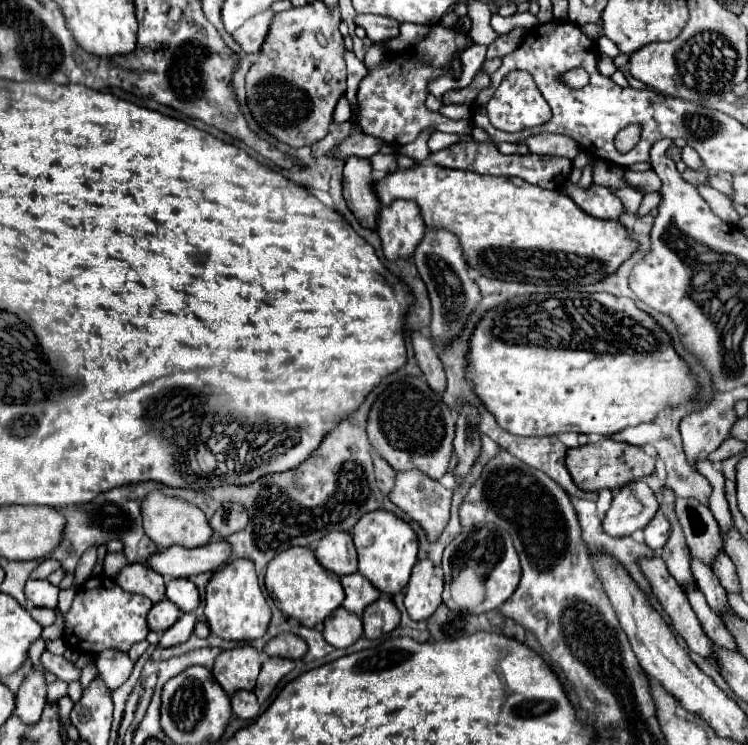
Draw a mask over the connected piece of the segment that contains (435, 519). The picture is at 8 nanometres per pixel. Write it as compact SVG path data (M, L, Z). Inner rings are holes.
M414 469L414 471L400 471L396 473L396 481L394 481L394 489L390 491L388 499L398 505L402 511L406 511L412 519L416 519L424 531L428 533L428 539L436 539L442 529L448 523L450 517L450 499L452 499L452 489L442 487L440 481L430 479L428 475L424 475L422 471Z

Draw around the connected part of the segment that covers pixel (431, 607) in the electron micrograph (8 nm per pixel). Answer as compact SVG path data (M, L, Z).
M422 559L412 567L408 587L404 591L404 605L414 621L426 621L442 603L444 581L434 573L430 559Z

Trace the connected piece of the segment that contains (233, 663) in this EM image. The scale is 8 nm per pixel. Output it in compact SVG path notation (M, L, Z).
M240 645L234 649L226 649L216 657L212 675L230 695L238 689L252 691L260 667L262 667L262 655L252 645Z

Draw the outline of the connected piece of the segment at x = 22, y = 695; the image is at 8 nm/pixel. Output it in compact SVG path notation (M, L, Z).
M36 667L24 677L20 683L20 689L16 693L16 711L24 723L36 723L42 715L42 709L46 705L46 679L44 673Z

